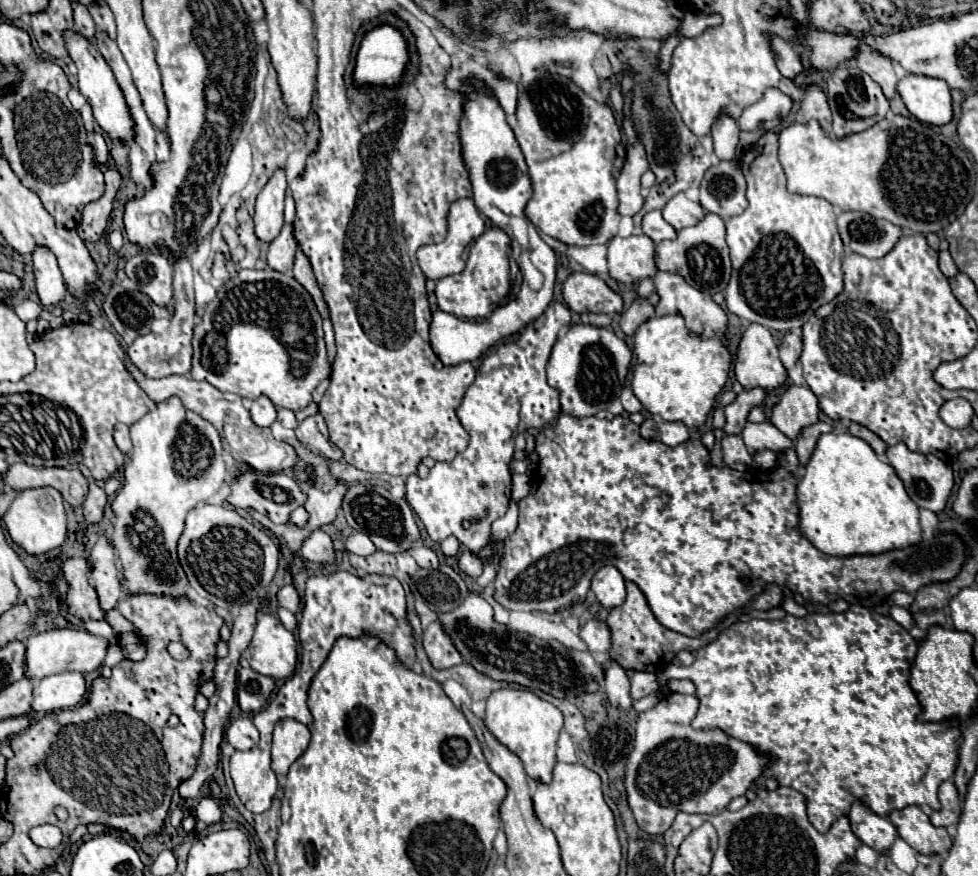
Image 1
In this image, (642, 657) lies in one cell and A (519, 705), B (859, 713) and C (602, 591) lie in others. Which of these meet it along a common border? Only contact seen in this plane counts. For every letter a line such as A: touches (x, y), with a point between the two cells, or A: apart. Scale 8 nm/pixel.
A: apart
B: touches (709, 643)
C: touches (625, 597)

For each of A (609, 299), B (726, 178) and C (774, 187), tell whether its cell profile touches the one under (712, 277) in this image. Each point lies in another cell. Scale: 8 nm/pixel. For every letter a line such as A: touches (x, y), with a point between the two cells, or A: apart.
A: apart
B: touches (716, 214)
C: touches (726, 240)

